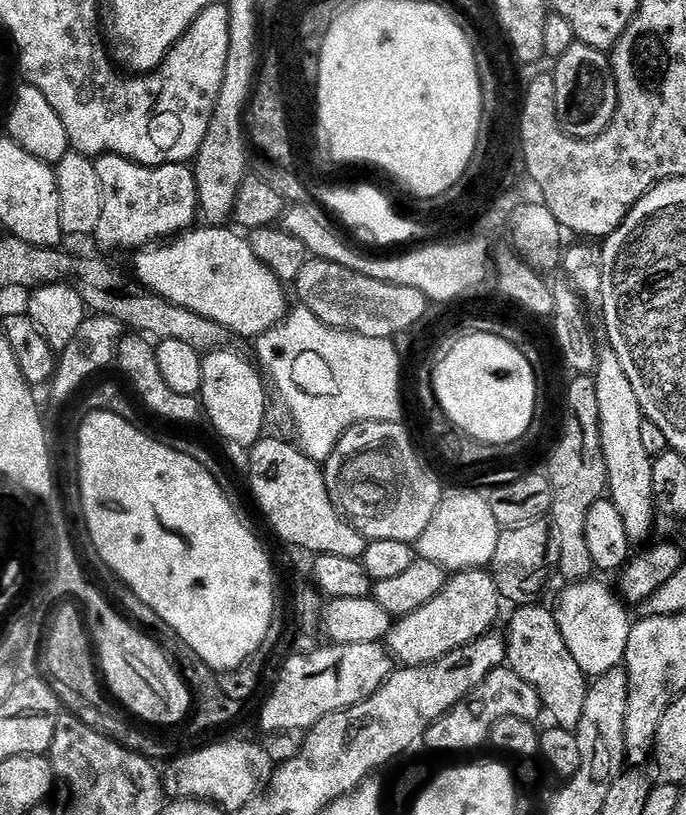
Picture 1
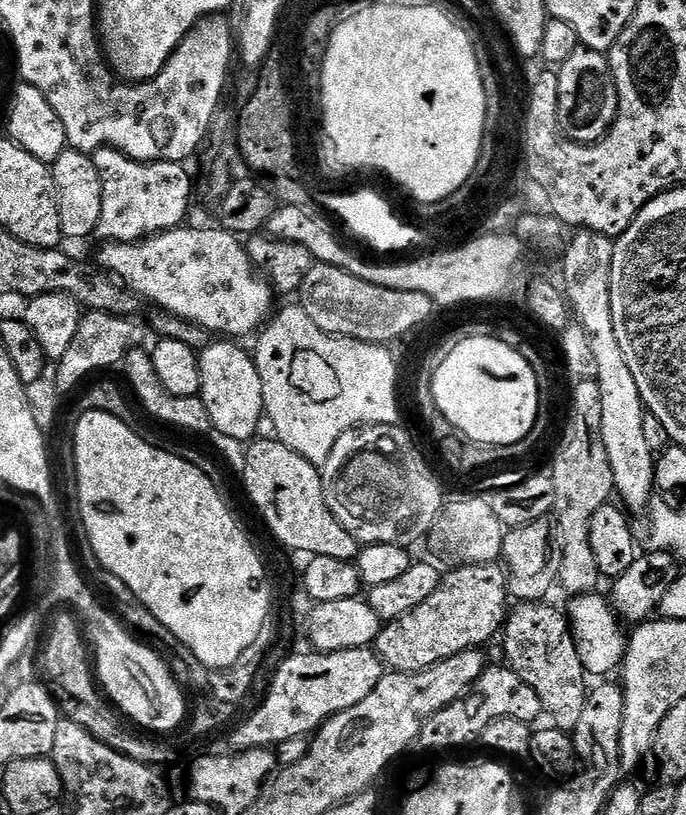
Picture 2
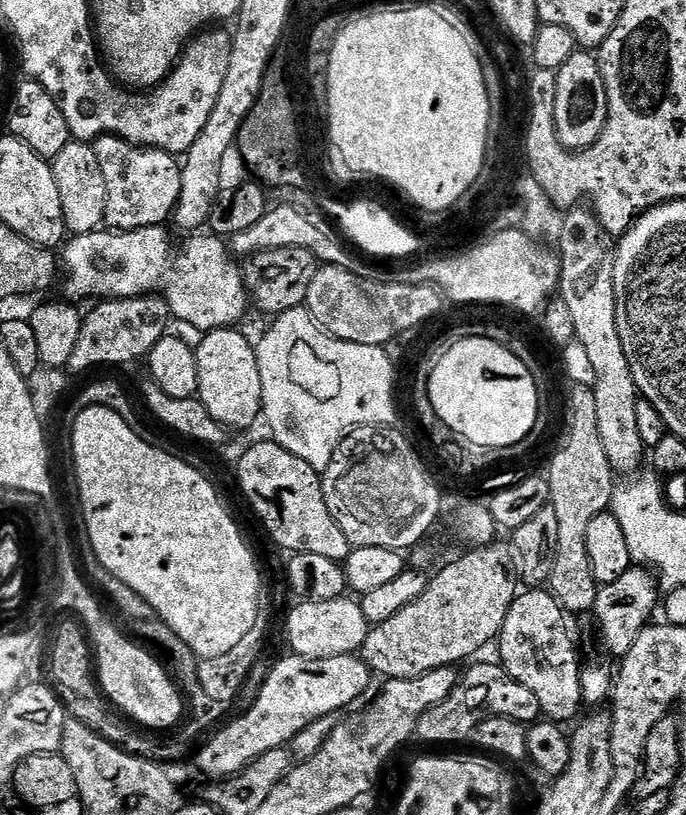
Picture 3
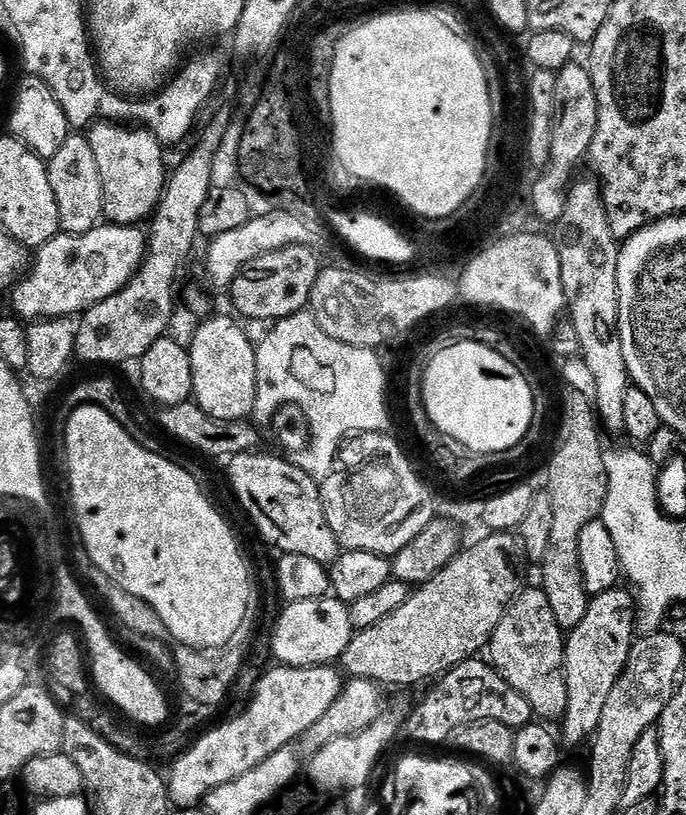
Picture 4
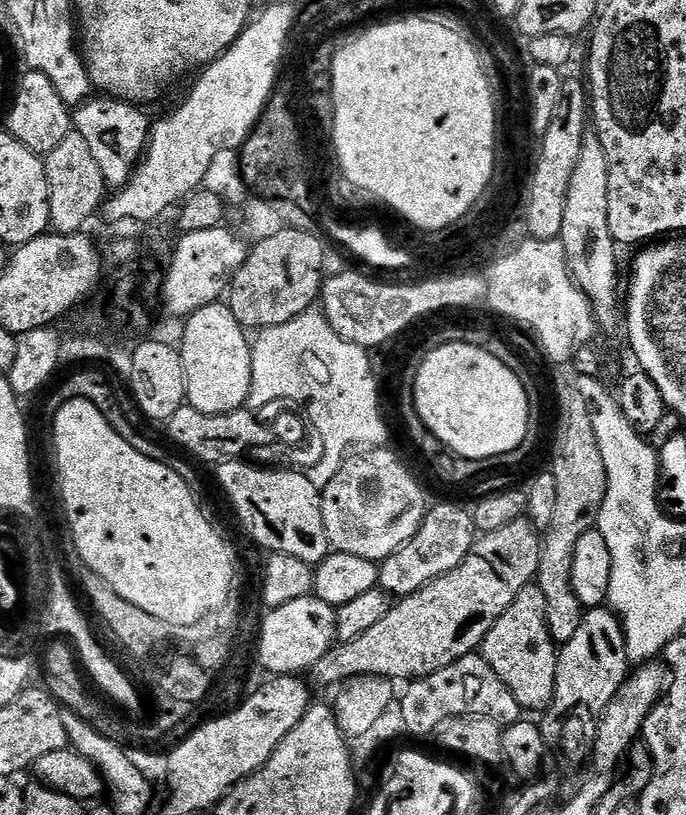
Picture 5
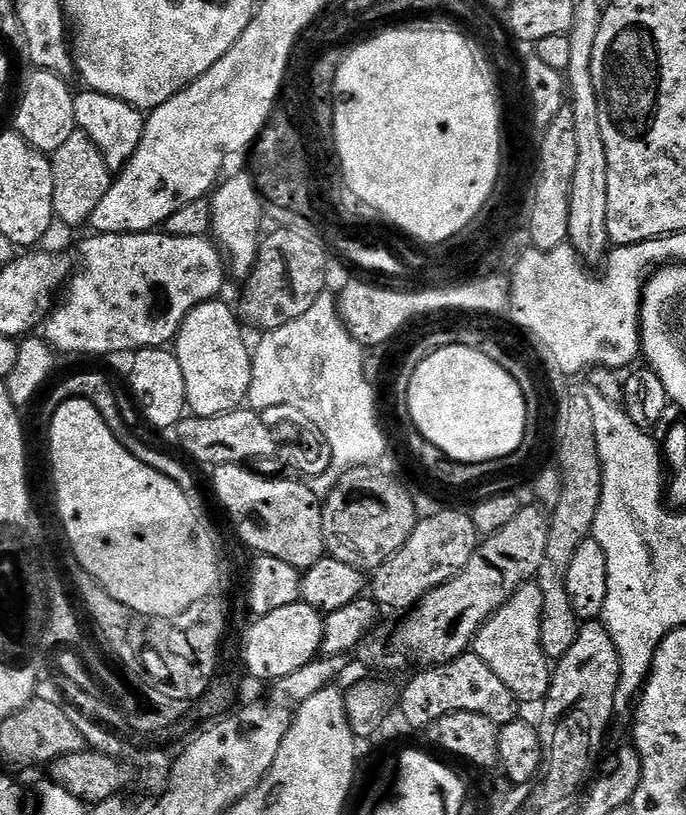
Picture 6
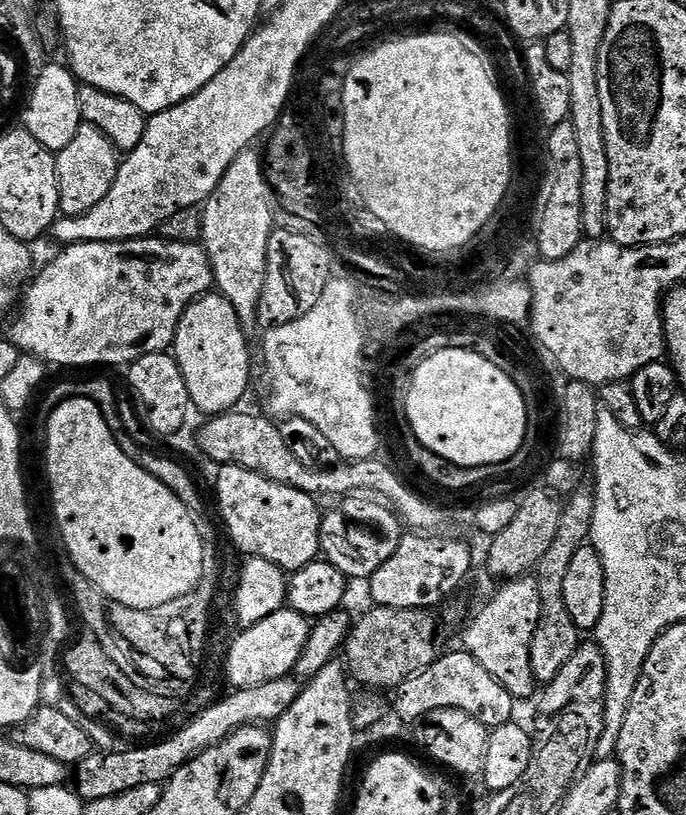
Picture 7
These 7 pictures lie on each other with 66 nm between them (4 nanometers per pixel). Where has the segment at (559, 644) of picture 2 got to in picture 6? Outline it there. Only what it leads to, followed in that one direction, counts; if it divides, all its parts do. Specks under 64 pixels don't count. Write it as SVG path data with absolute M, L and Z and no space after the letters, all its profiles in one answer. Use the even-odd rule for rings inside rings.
M523 584L480 628L474 655L482 658L521 704L539 705L551 688L553 665L542 650L542 590L539 584Z

